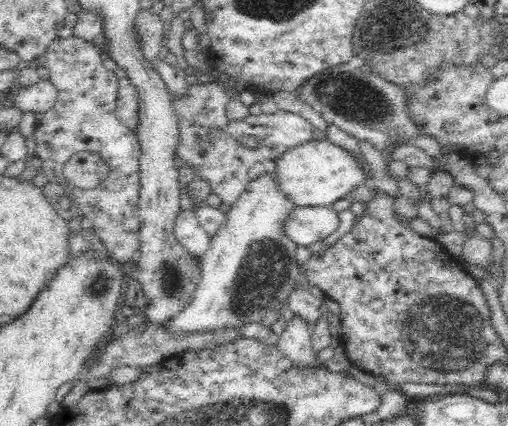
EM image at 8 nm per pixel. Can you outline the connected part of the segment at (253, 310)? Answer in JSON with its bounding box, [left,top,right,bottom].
[157,171,301,337]

